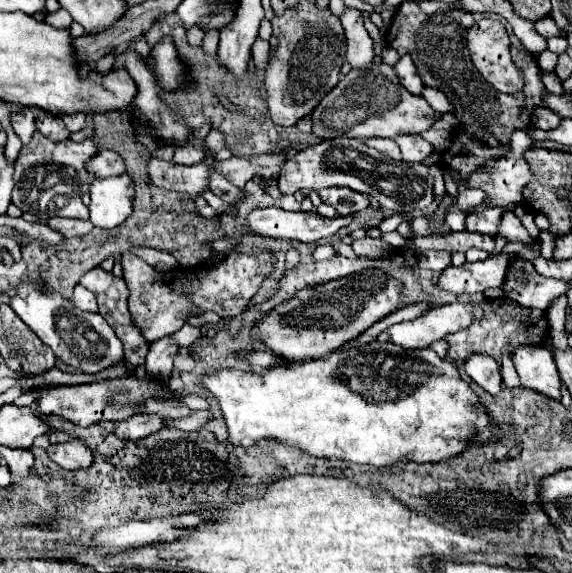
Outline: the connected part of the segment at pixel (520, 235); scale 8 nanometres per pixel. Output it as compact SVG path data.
M508 211L508 213L502 217L498 235L504 235L508 241L518 241L518 243L524 243L524 245L534 243L534 239L530 237L530 233L524 229L524 225L520 223L520 219L518 219L512 211Z

